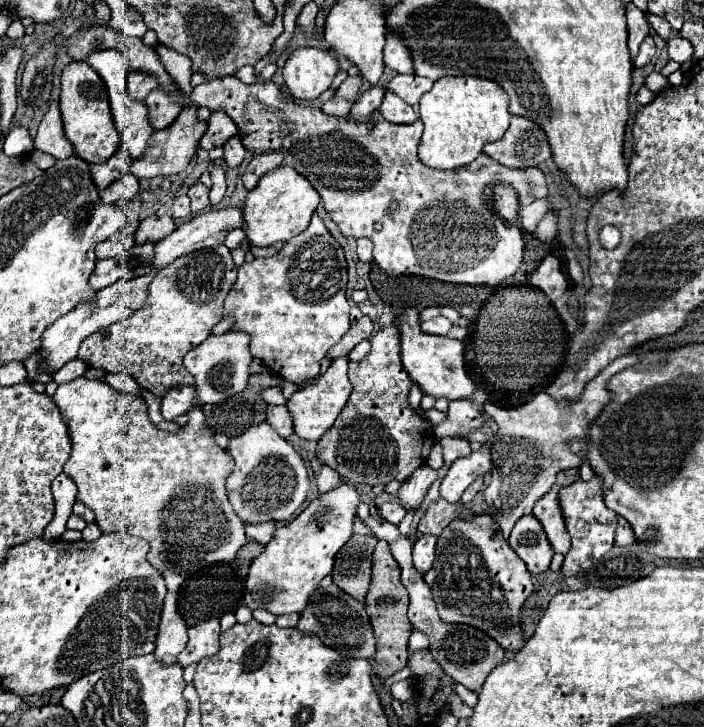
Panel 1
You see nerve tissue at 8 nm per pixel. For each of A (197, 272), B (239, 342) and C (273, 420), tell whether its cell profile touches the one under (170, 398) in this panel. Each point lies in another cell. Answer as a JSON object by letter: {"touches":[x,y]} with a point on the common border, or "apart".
{"A":{"touches":[176,385]},"B":{"touches":[194,395]},"C":"apart"}

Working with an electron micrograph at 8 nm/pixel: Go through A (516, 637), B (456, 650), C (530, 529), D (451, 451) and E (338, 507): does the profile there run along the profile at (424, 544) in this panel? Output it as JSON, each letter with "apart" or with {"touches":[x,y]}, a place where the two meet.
{"A":{"touches":[434,555]},"B":{"touches":[413,561]},"C":"apart","D":"apart","E":"apart"}

